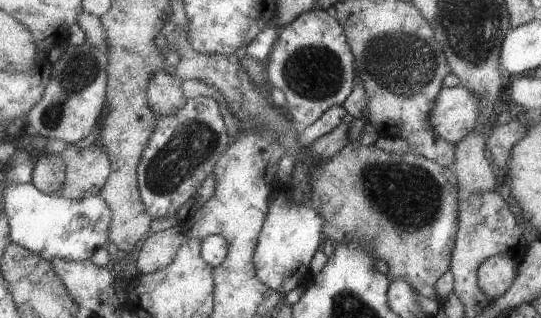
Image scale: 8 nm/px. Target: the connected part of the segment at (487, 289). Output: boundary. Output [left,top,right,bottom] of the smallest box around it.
[476,253,518,301]

